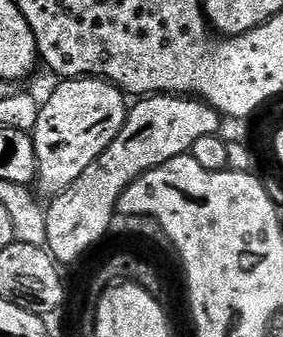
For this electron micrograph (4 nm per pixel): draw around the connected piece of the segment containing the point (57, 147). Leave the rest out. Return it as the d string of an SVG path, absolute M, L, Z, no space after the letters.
M71 77L57 82L59 85L50 93L50 98L41 102L36 127L32 130L34 150L38 160L37 188L49 195L57 195L71 187L76 179L91 167L99 155L112 143L124 128L128 114L127 94L113 81L100 77Z

